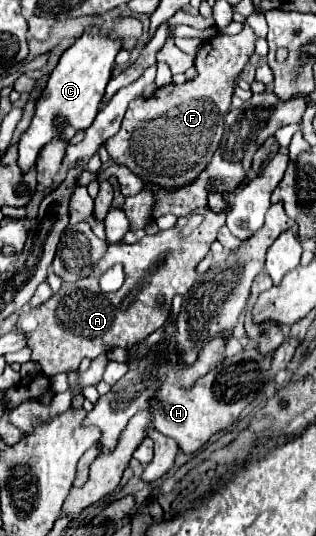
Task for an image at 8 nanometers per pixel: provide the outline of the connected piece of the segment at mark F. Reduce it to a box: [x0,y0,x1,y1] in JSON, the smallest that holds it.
[105,24,257,188]

